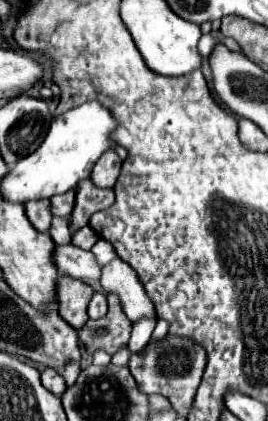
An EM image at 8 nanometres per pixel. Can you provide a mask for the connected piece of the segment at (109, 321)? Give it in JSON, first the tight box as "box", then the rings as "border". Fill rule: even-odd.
{"box":[79,294,132,356],"border":[[[107,294],[108,311],[103,319],[87,321],[87,325],[79,331],[79,341],[85,343],[87,351],[105,349],[111,356],[121,347],[128,344],[132,323],[124,318],[119,297]],[[95,329],[105,329],[103,335],[97,335]]]}

